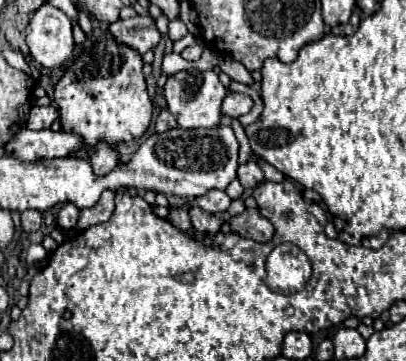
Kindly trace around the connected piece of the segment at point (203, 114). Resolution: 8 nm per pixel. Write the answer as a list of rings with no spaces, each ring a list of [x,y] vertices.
[[[185,70],[177,72],[167,78],[165,84],[165,100],[169,112],[177,118],[181,128],[215,128],[221,120],[221,100],[227,94],[227,88],[219,82],[217,74],[213,70],[199,72],[199,70]]]

